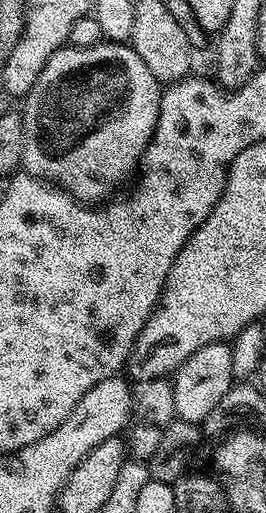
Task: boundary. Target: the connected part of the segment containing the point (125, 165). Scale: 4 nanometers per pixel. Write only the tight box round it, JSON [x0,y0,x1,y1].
[20,42,162,206]

